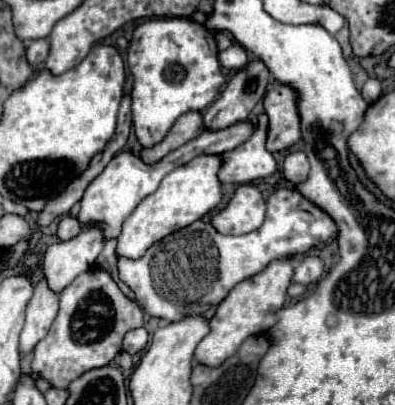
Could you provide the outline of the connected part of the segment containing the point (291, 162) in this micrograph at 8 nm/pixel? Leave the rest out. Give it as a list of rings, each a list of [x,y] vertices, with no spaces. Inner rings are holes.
[[[297,150],[297,152],[291,152],[285,156],[285,162],[283,162],[283,176],[293,182],[293,184],[299,184],[307,178],[309,174],[309,160],[305,156],[305,152]]]

